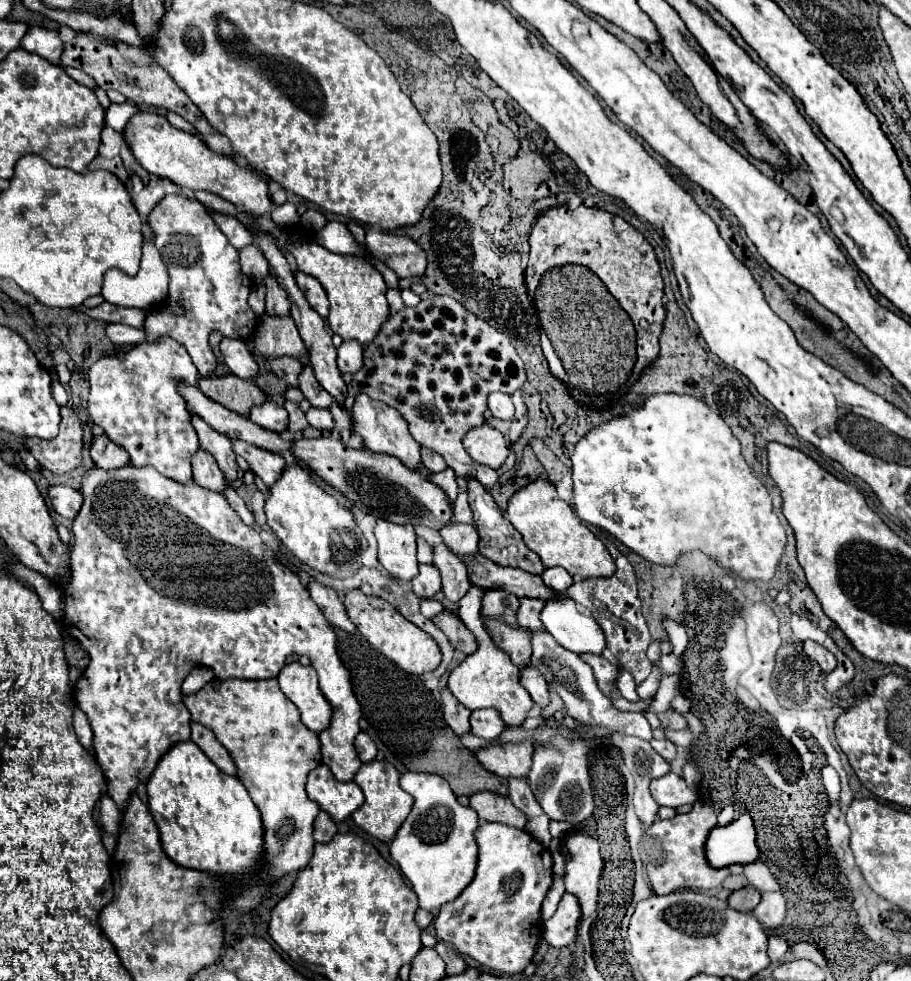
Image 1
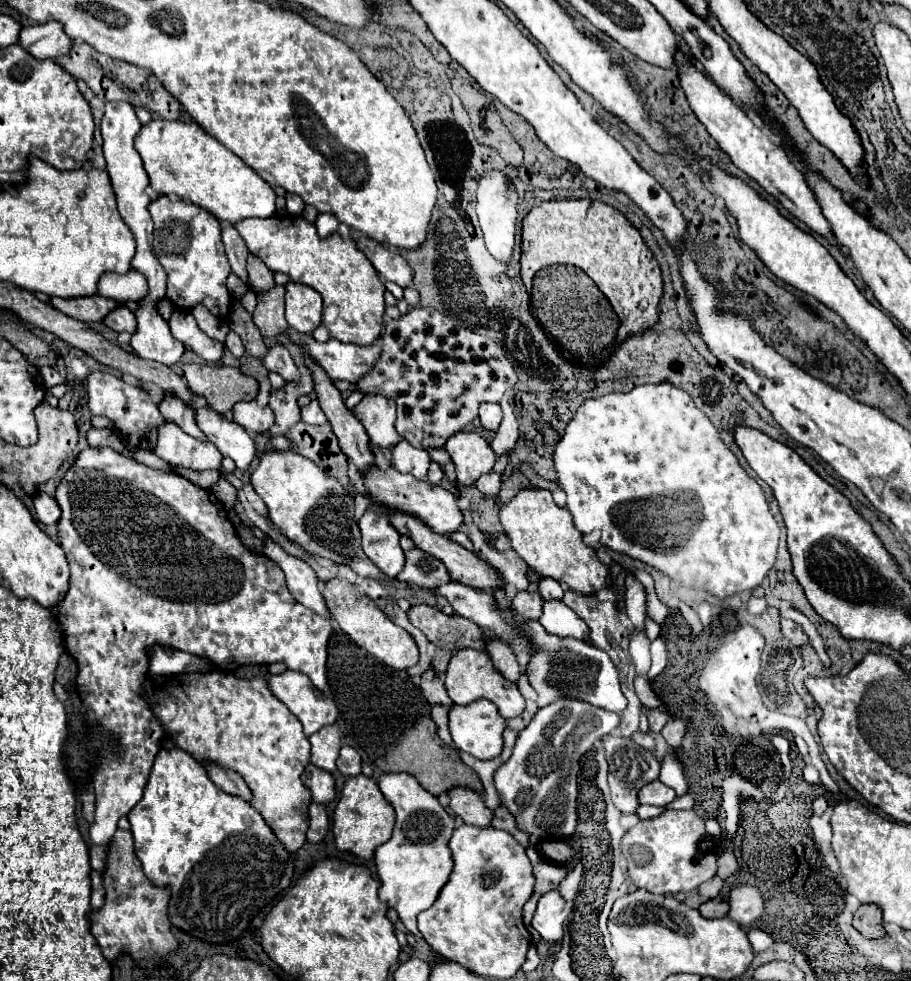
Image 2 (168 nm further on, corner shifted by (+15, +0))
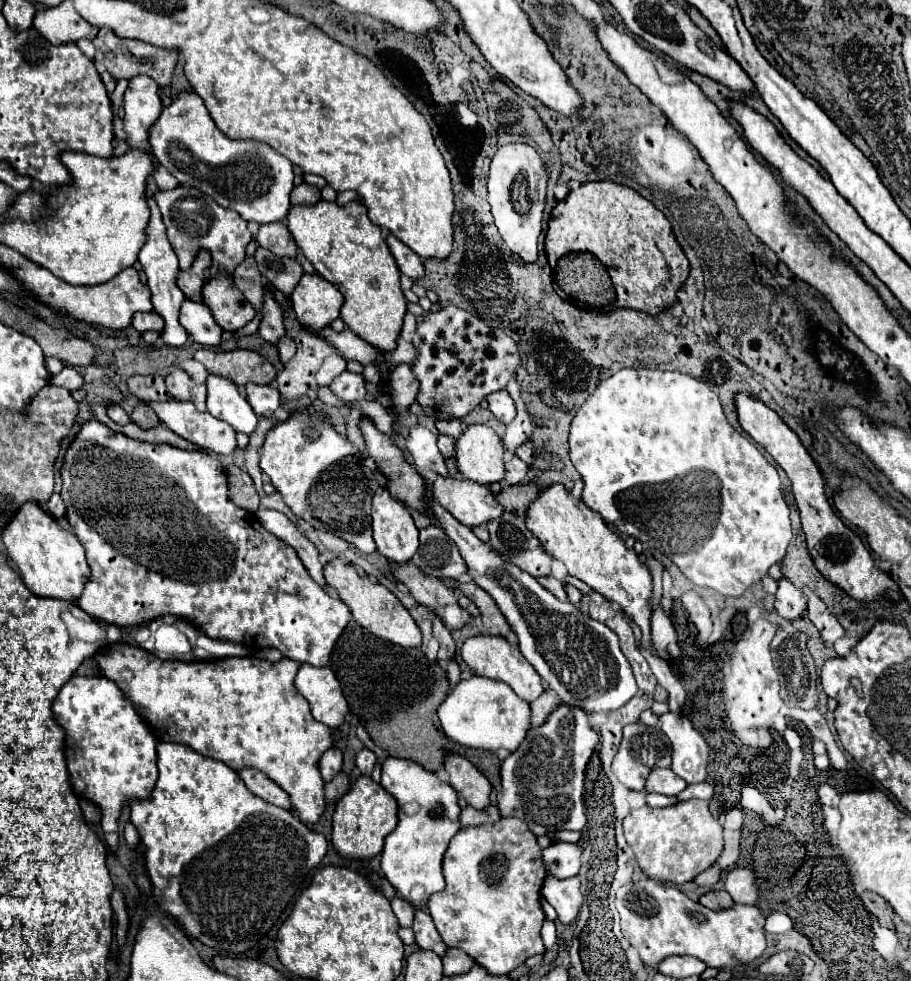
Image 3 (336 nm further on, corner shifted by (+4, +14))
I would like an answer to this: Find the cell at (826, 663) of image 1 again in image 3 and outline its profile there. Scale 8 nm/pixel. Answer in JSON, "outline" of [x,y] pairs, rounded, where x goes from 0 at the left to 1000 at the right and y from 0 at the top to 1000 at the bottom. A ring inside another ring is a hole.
{"outline":[[[864,589],[855,591],[855,601],[851,610],[853,610],[851,612],[853,624],[864,632],[873,632],[886,622],[886,608],[881,606],[879,599],[868,595]]]}

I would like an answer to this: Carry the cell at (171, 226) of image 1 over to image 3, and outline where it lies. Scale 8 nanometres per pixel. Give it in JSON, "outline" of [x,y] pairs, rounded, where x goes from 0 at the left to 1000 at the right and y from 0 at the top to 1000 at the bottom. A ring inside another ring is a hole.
{"outline":[[[190,192],[183,196],[170,198],[172,210],[179,218],[179,226],[183,230],[186,247],[196,263],[196,271],[201,277],[210,275],[216,259],[227,255],[232,259],[232,271],[227,275],[227,287],[249,277],[256,279],[258,273],[269,265],[269,251],[278,245],[271,234],[271,226],[258,218],[258,214],[249,214],[240,210],[232,200],[223,198],[216,192]]]}

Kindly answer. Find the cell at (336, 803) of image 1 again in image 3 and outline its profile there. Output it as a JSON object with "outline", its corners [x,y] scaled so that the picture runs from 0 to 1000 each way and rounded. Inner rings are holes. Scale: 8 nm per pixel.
{"outline":[[[363,760],[350,775],[350,785],[357,797],[363,797],[372,787],[374,787],[374,777],[377,777],[377,769],[370,760]]]}

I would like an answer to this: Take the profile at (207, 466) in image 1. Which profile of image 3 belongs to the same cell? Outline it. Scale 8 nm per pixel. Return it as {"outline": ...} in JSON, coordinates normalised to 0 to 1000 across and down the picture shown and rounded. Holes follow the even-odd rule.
{"outline":[[[183,408],[183,410],[164,410],[164,416],[170,418],[177,430],[186,438],[190,438],[194,444],[234,461],[254,465],[260,457],[258,438],[254,434],[240,430],[238,426],[232,426],[227,420],[216,420],[210,410],[196,410],[196,408]]]}

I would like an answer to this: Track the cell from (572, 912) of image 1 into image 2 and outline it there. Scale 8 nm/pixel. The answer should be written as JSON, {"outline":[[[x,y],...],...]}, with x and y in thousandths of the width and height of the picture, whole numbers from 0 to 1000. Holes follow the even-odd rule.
{"outline":[[[606,907],[591,917],[591,926],[584,936],[584,944],[593,950],[593,954],[599,960],[613,960],[619,954],[617,942],[626,934],[626,930],[628,930],[628,926],[621,922],[621,917],[615,913],[615,909]]]}

